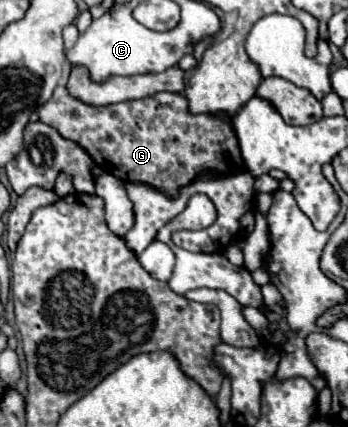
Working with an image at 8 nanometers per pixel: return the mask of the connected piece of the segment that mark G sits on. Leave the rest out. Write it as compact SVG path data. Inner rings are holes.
M59 84L49 102L39 110L39 120L59 130L63 138L77 142L93 158L97 166L105 172L125 180L125 182L143 182L149 184L167 196L177 196L177 190L195 180L201 170L213 170L215 174L229 176L235 170L245 170L243 158L239 156L239 142L231 128L231 118L227 114L191 114L187 110L187 98L183 94L159 92L141 100L127 100L119 104L109 104L103 108L87 106L67 94L65 84Z

